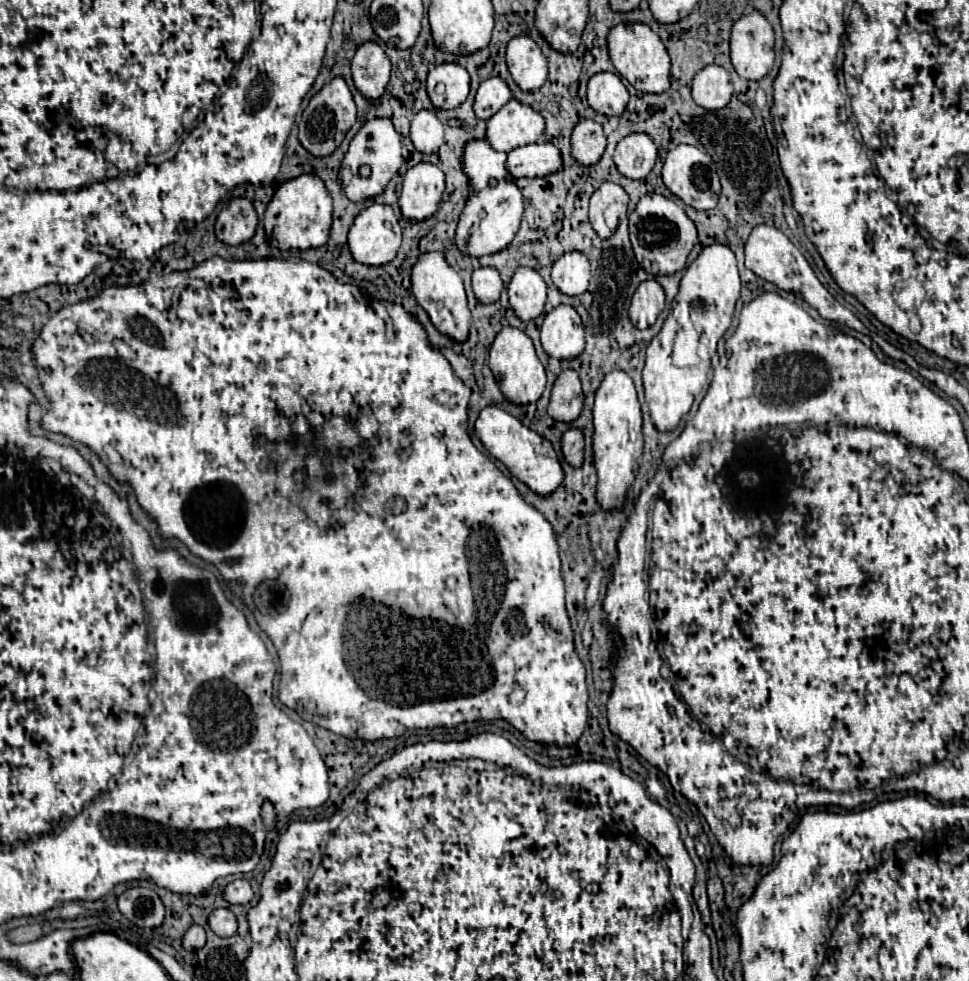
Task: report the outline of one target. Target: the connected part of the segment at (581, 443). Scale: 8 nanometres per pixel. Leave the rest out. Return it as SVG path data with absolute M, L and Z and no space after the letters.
M571 427L569 431L563 433L561 449L563 449L563 457L567 459L569 465L579 467L583 463L583 447L585 447L585 439L579 429Z

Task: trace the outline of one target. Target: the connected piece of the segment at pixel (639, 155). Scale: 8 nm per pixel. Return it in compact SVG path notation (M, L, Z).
M631 133L617 143L615 163L629 179L643 179L651 173L657 161L657 145L647 133Z

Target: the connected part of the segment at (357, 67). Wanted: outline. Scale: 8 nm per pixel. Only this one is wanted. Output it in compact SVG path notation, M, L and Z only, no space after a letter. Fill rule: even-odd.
M367 41L359 45L351 61L351 71L355 87L367 99L379 99L385 93L391 75L391 61L375 41Z

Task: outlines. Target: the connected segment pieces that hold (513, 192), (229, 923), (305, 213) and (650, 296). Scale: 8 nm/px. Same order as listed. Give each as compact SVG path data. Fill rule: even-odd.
M471 139L465 143L461 153L461 169L471 185L471 195L455 233L457 247L471 257L497 253L513 241L525 211L525 197L515 185L513 175L507 171L507 153L495 151L487 139Z
M215 909L209 915L209 927L219 937L231 937L237 933L237 917L231 909Z
M303 173L295 179L281 183L281 187L275 191L273 199L265 209L265 233L269 243L281 251L303 251L309 247L325 245L331 229L331 205L333 201L323 179L313 173Z
M655 279L643 281L631 301L629 319L637 329L647 329L655 323L657 315L665 307L665 293L663 287Z

